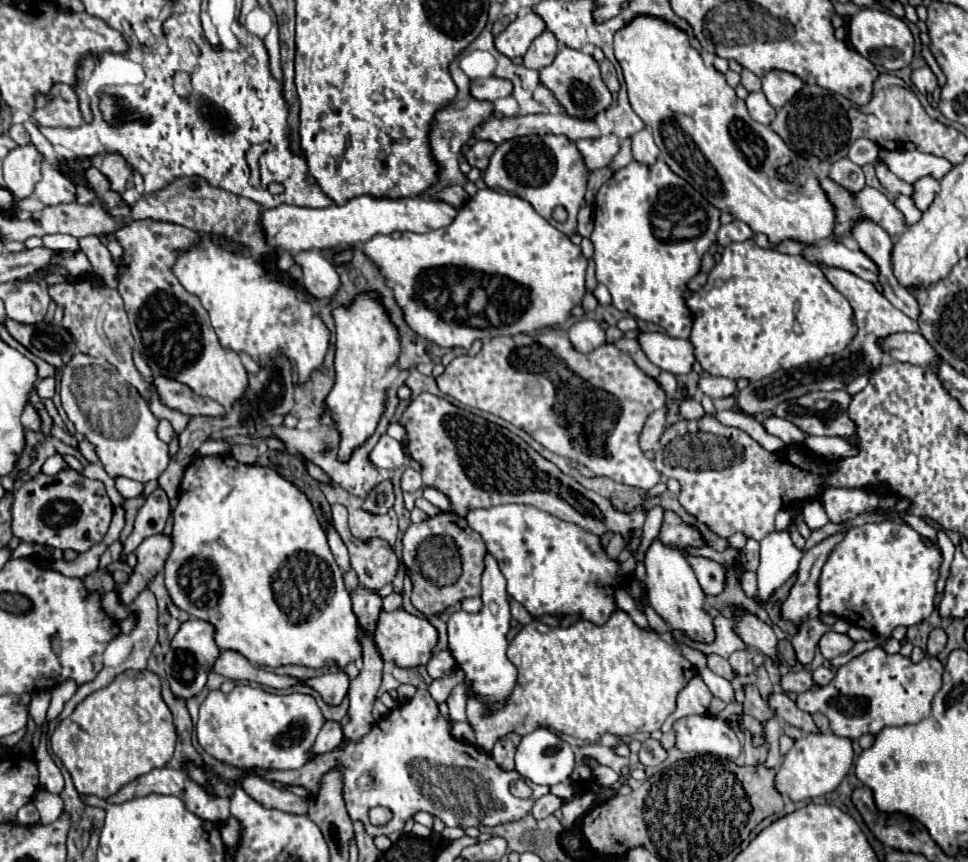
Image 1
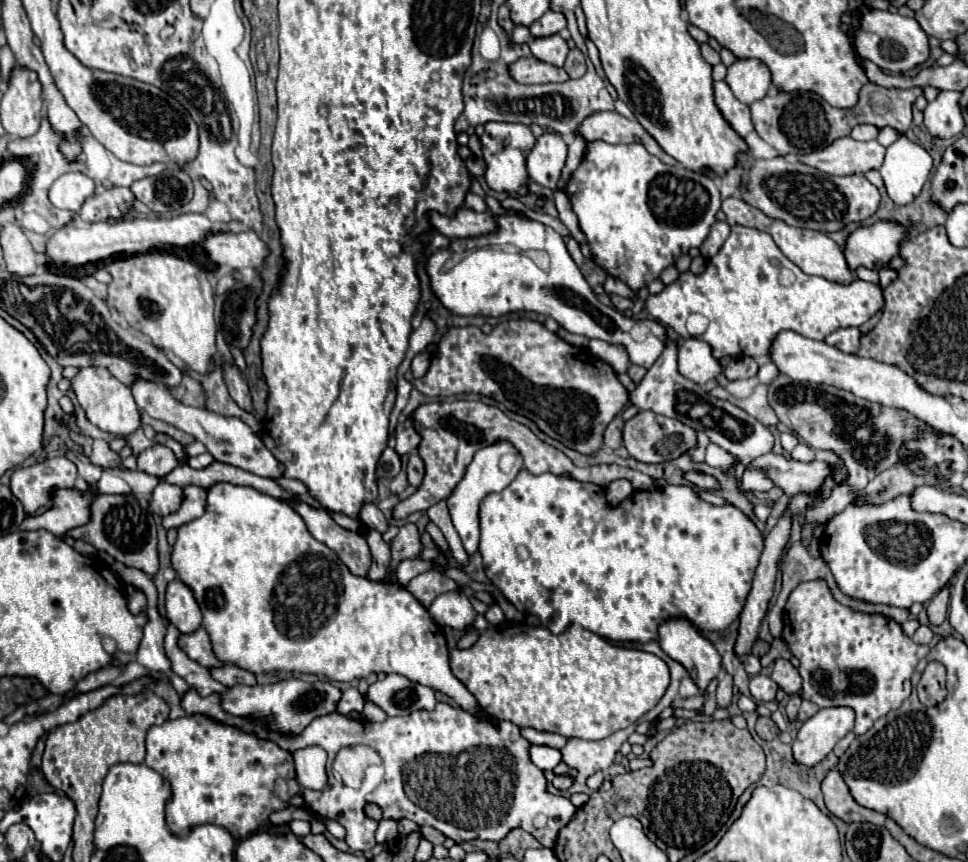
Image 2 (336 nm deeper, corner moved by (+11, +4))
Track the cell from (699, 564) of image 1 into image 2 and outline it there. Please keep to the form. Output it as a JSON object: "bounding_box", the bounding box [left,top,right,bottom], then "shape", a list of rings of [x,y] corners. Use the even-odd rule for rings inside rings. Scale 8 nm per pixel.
{"bounding_box":[479,469,763,641],"shape":[[[521,469],[515,481],[503,489],[501,493],[491,493],[479,509],[479,519],[481,519],[481,543],[479,543],[479,553],[483,557],[483,567],[485,575],[489,581],[523,613],[537,615],[551,633],[559,635],[567,627],[583,627],[587,631],[593,631],[601,637],[607,637],[611,641],[653,641],[657,639],[657,625],[663,623],[669,615],[681,615],[691,619],[701,631],[723,631],[729,627],[737,615],[743,609],[743,603],[749,595],[751,581],[755,575],[755,567],[759,565],[759,555],[763,551],[763,537],[761,531],[755,527],[755,523],[743,515],[739,509],[723,505],[715,507],[711,503],[705,503],[703,499],[697,497],[697,493],[685,485],[667,485],[667,487],[657,487],[651,491],[633,491],[631,497],[627,497],[621,505],[609,507],[605,501],[605,491],[593,483],[581,483],[575,481],[567,475],[557,477],[553,473],[543,473],[543,475],[531,475],[527,469]]]}

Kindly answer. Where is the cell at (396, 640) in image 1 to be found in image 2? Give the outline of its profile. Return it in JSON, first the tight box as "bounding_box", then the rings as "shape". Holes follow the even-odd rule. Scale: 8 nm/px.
{"bounding_box":[171,483,483,713],"shape":[[[215,483],[207,489],[207,507],[203,517],[193,519],[191,523],[185,523],[177,529],[177,541],[173,545],[171,553],[171,565],[177,571],[179,579],[193,591],[201,611],[203,611],[203,627],[211,637],[213,653],[223,663],[233,663],[241,669],[247,669],[251,673],[267,673],[267,671],[293,671],[293,673],[313,673],[313,675],[325,675],[331,681],[353,681],[363,679],[369,673],[397,673],[403,675],[415,683],[427,685],[431,689],[437,689],[451,699],[455,699],[463,709],[471,713],[483,713],[477,699],[467,691],[467,687],[453,675],[449,667],[449,651],[447,645],[439,645],[441,639],[441,627],[431,619],[427,609],[401,585],[389,583],[389,581],[369,581],[367,577],[355,577],[351,571],[341,563],[335,551],[331,551],[327,545],[319,543],[307,529],[303,517],[285,501],[273,499],[271,495],[259,493],[253,487],[239,487],[233,483]]]}

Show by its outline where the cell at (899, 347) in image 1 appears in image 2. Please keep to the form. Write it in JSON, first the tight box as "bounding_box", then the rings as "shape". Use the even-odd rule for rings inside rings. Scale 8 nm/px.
{"bounding_box":[825,327,861,353],"shape":[[[845,327],[845,329],[837,329],[835,333],[831,333],[825,341],[837,349],[841,349],[843,353],[857,353],[859,351],[859,343],[861,343],[861,331],[857,327]]]}

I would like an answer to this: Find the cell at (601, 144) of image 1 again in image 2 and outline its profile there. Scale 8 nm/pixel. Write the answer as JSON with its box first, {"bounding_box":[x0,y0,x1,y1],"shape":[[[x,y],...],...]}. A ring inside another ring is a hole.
{"bounding_box":[527,133,567,191],"shape":[[[545,133],[537,139],[527,157],[527,171],[531,182],[547,185],[555,191],[555,183],[567,159],[567,143],[561,135]]]}

